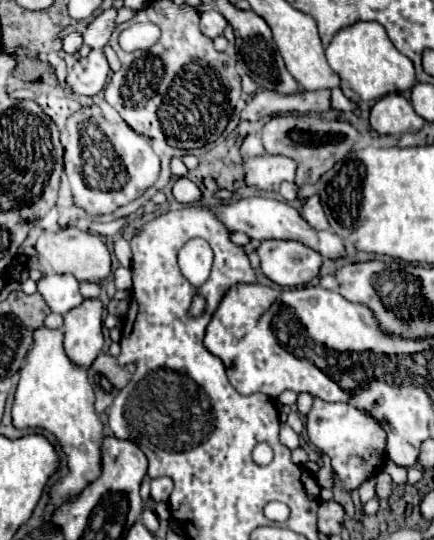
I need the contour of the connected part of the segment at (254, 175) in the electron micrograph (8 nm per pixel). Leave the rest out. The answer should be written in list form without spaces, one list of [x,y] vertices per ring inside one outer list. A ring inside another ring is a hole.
[[[262,154],[254,158],[244,158],[242,168],[246,172],[244,182],[266,192],[278,192],[282,182],[294,182],[298,164],[288,156]]]

